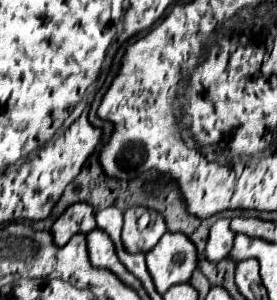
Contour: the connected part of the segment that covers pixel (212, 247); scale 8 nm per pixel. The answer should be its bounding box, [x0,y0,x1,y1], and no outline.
[205,219,237,261]

